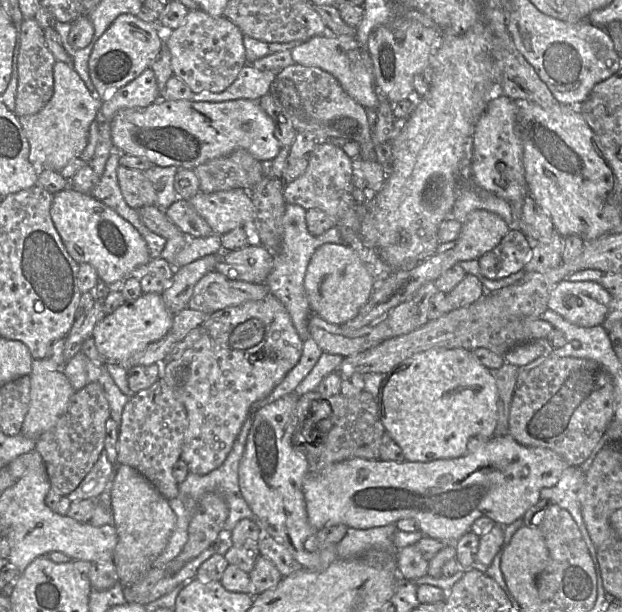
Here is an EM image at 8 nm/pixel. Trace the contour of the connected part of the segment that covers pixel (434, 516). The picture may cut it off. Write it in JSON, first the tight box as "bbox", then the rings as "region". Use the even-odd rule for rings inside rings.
{"bbox":[303,434,568,542],"region":[[[510,434],[491,438],[474,436],[468,440],[466,453],[458,458],[429,462],[352,458],[334,463],[318,473],[311,473],[304,481],[303,493],[309,523],[317,529],[339,523],[348,528],[369,529],[410,518],[417,521],[423,535],[455,542],[470,532],[478,518],[487,517],[500,526],[522,519],[525,512],[540,500],[541,489],[556,485],[568,467],[568,463],[554,451],[521,445]]]}

